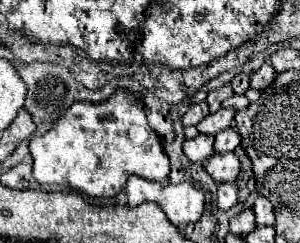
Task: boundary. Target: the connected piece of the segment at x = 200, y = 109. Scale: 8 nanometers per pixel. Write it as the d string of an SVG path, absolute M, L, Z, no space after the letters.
M194 104L186 114L184 114L184 120L182 124L184 126L196 126L200 120L204 120L208 114L208 108L204 104Z

